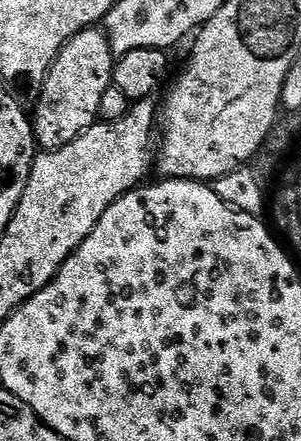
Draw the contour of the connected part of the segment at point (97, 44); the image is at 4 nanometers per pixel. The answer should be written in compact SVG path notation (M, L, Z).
M95 26L82 28L59 51L59 57L55 59L45 78L39 99L33 105L35 143L40 149L69 146L69 142L73 142L96 124L101 110L101 97L105 95L105 90L113 87L111 75L115 62L116 57L107 41L106 31Z

